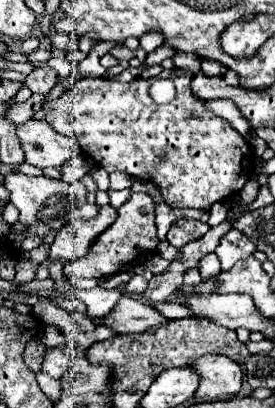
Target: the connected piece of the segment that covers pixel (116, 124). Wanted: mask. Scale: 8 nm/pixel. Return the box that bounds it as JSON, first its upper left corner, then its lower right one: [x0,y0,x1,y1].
[45,68,253,210]

